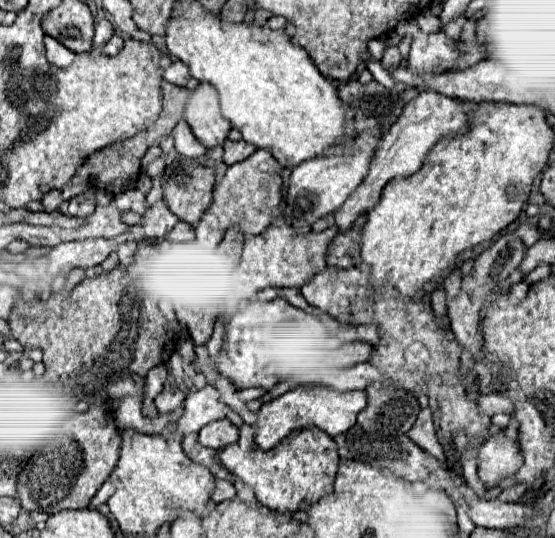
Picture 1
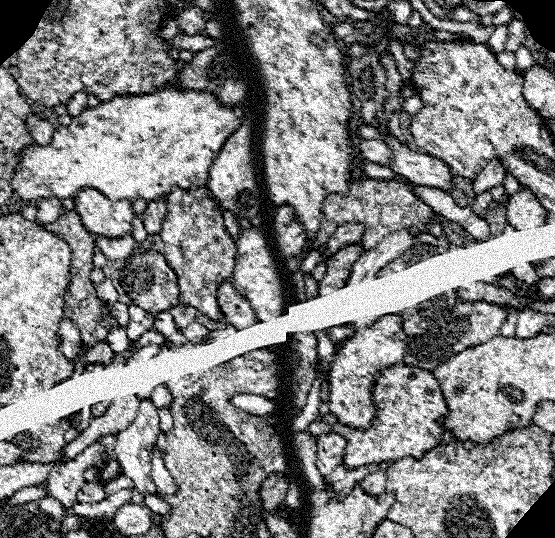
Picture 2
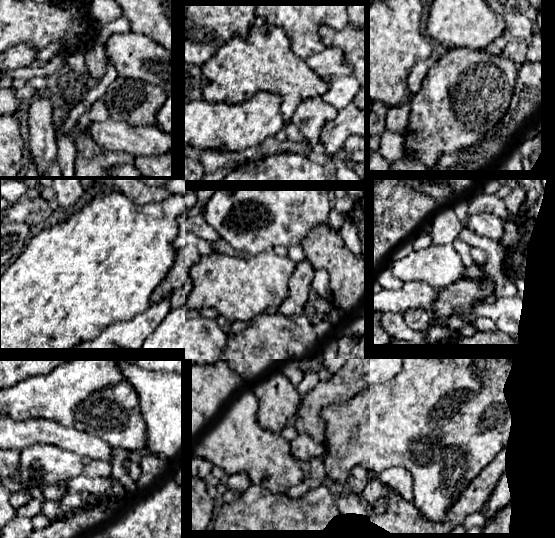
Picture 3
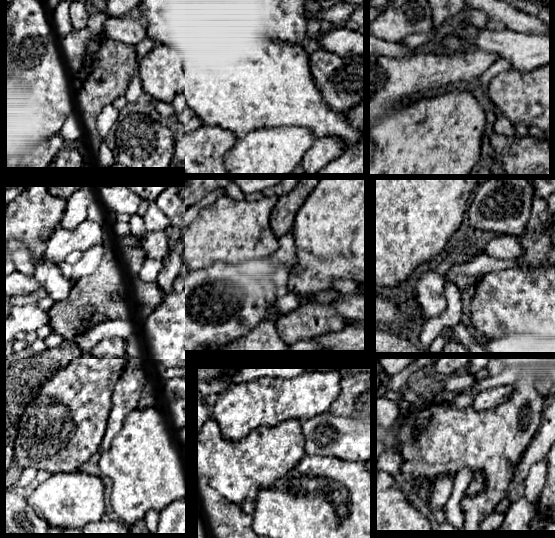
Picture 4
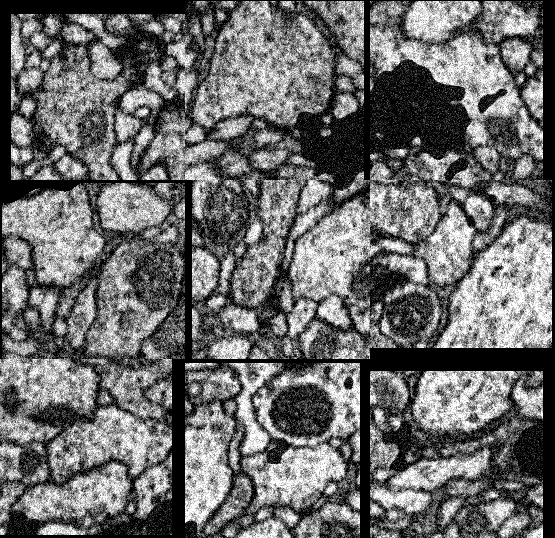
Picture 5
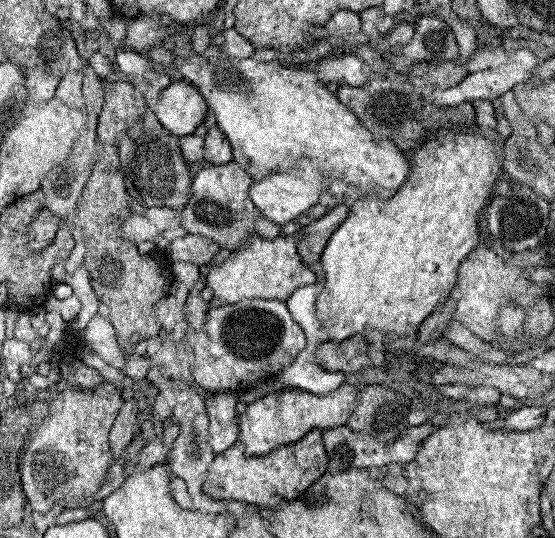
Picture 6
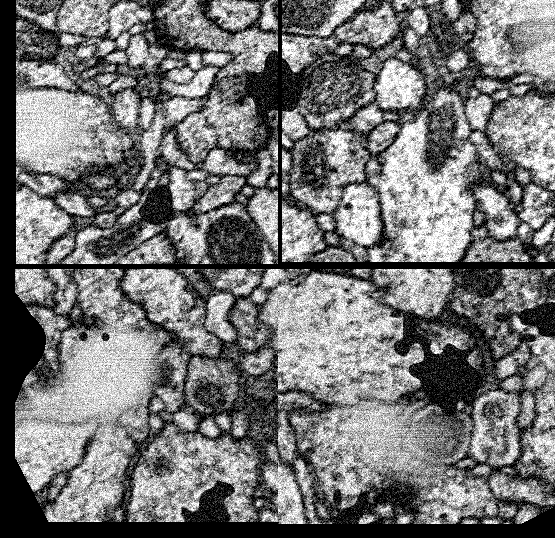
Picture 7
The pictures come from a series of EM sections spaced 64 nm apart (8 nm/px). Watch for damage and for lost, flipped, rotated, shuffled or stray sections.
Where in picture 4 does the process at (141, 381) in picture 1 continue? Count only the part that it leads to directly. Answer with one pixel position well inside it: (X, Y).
(110, 349)

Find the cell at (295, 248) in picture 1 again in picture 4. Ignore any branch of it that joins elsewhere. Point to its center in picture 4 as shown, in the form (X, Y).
(231, 231)

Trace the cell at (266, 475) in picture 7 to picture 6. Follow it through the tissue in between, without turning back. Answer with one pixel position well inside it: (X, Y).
(482, 395)

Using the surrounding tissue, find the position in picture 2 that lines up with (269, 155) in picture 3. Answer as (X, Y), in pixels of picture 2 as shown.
(312, 390)

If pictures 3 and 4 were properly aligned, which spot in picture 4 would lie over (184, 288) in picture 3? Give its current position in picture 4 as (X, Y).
(286, 194)

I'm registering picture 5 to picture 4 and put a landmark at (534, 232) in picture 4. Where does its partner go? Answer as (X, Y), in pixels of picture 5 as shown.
(381, 282)

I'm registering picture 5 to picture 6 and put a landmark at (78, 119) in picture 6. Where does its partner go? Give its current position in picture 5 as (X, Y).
(300, 270)

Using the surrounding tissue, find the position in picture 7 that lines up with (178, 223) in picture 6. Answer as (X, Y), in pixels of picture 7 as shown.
(292, 134)

